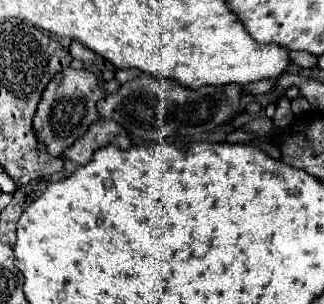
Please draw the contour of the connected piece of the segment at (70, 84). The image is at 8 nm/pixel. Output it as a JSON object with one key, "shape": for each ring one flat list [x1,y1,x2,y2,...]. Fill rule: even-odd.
{"shape":[[65,68,53,80,47,84,41,102,37,106,37,112,33,116,33,128,39,136,39,140,47,146,47,152,53,156,61,156,65,148,69,148,77,138,81,138,87,128,99,120,99,112,95,108,95,102,105,96,103,88,99,86,97,78,89,70,75,70]]}

